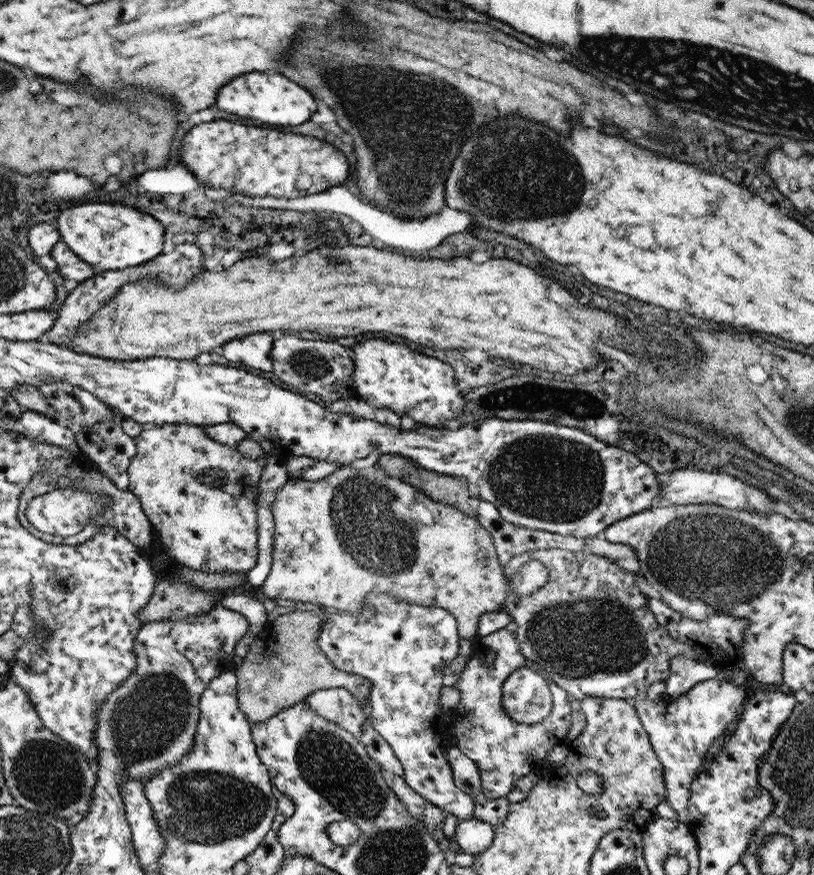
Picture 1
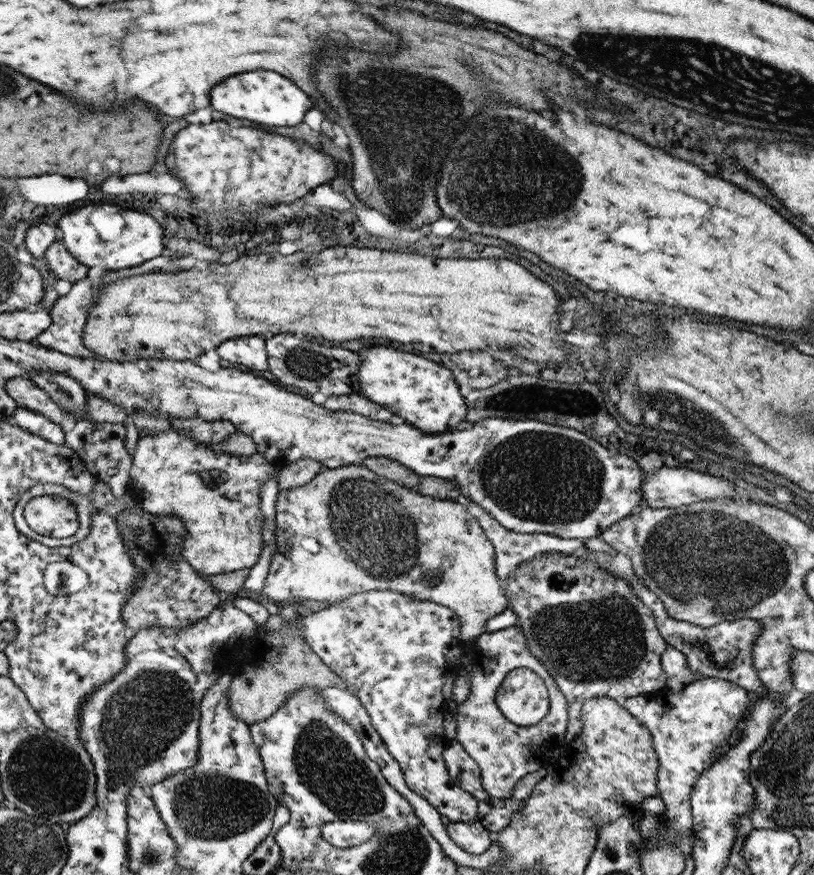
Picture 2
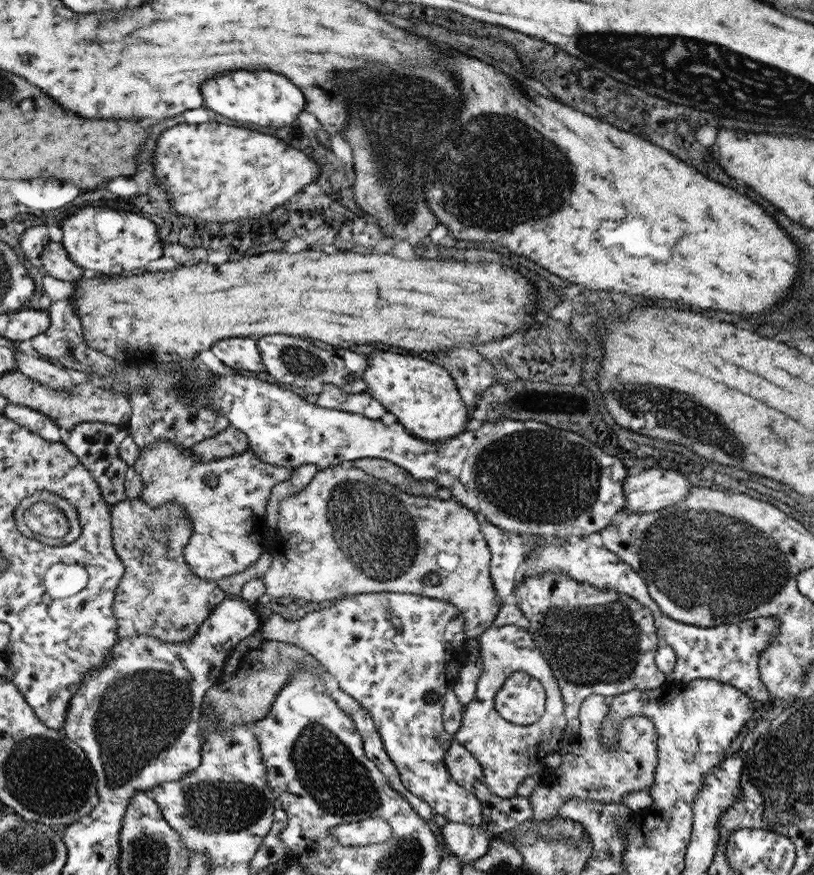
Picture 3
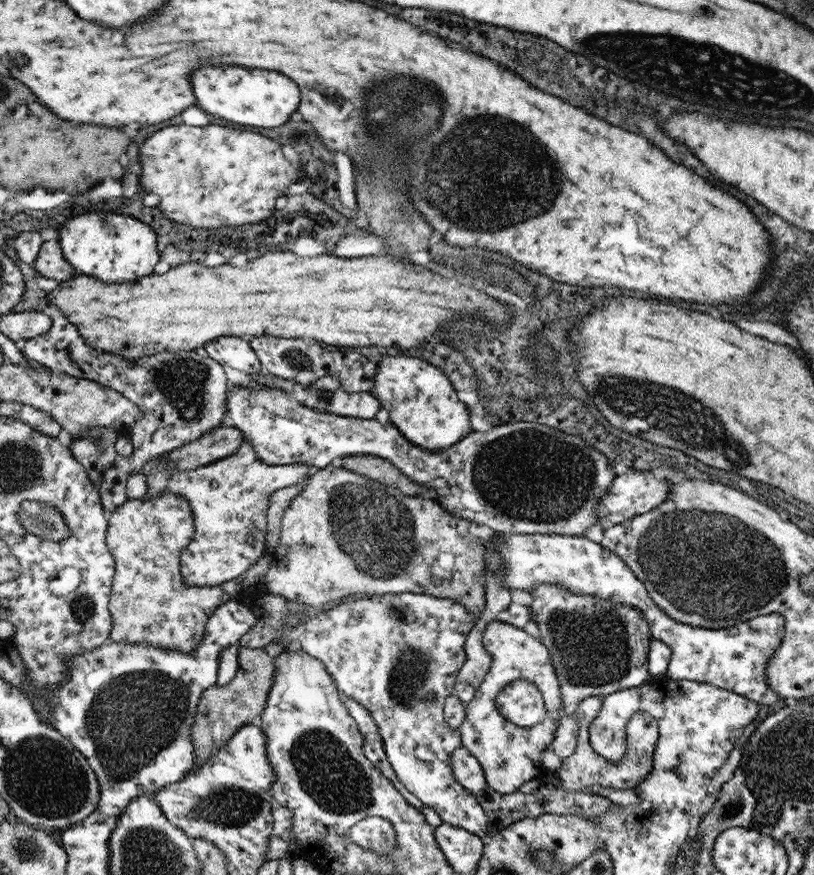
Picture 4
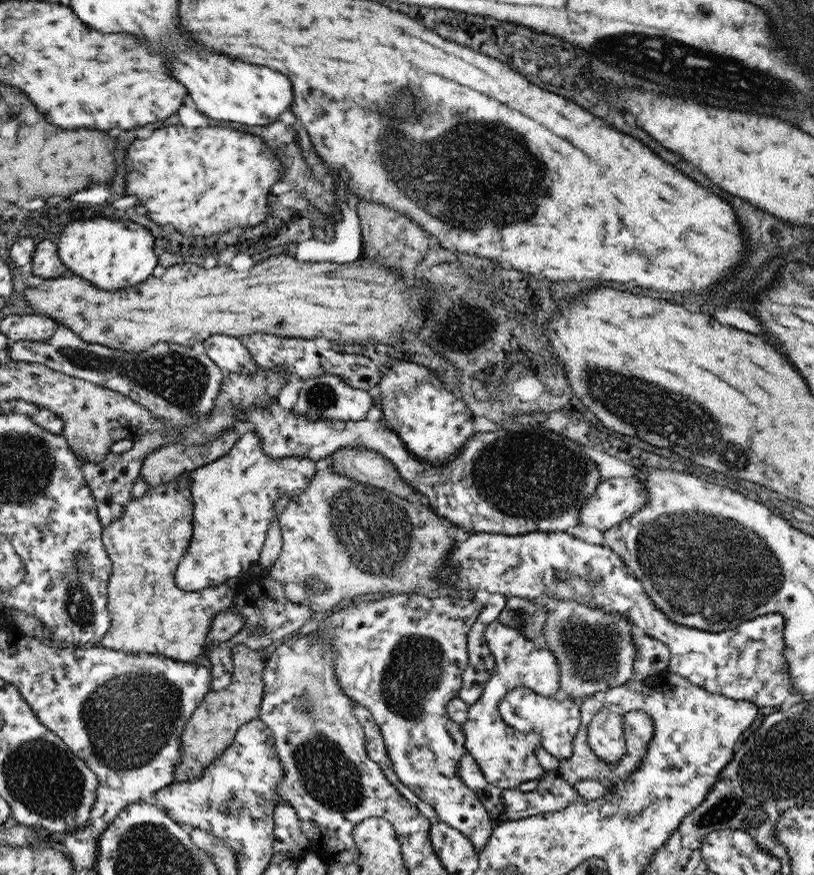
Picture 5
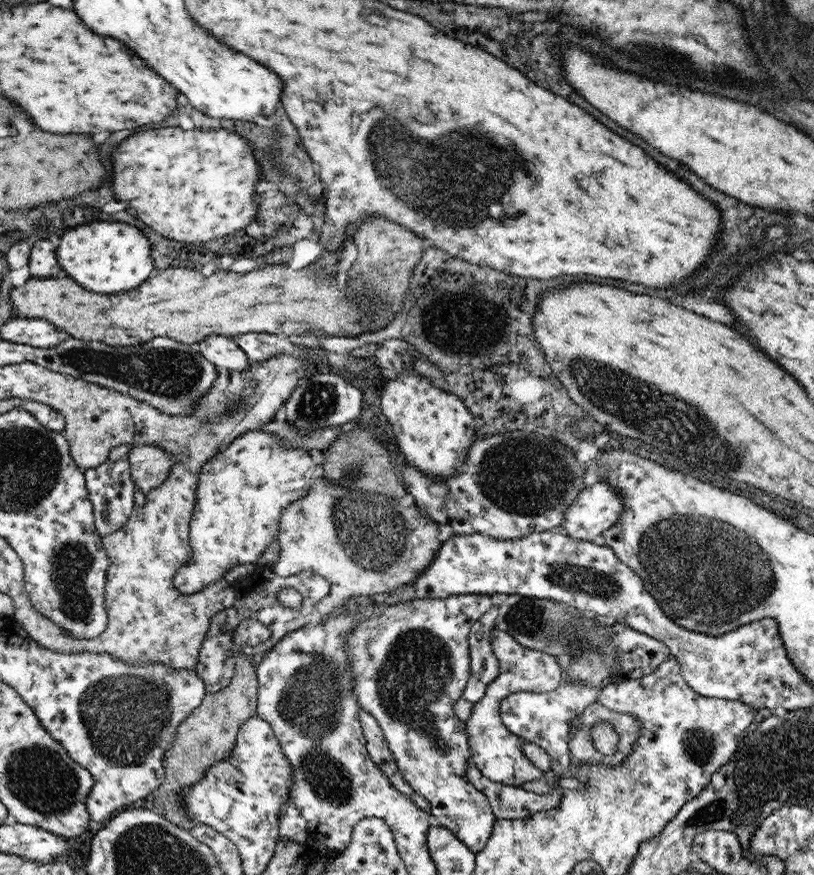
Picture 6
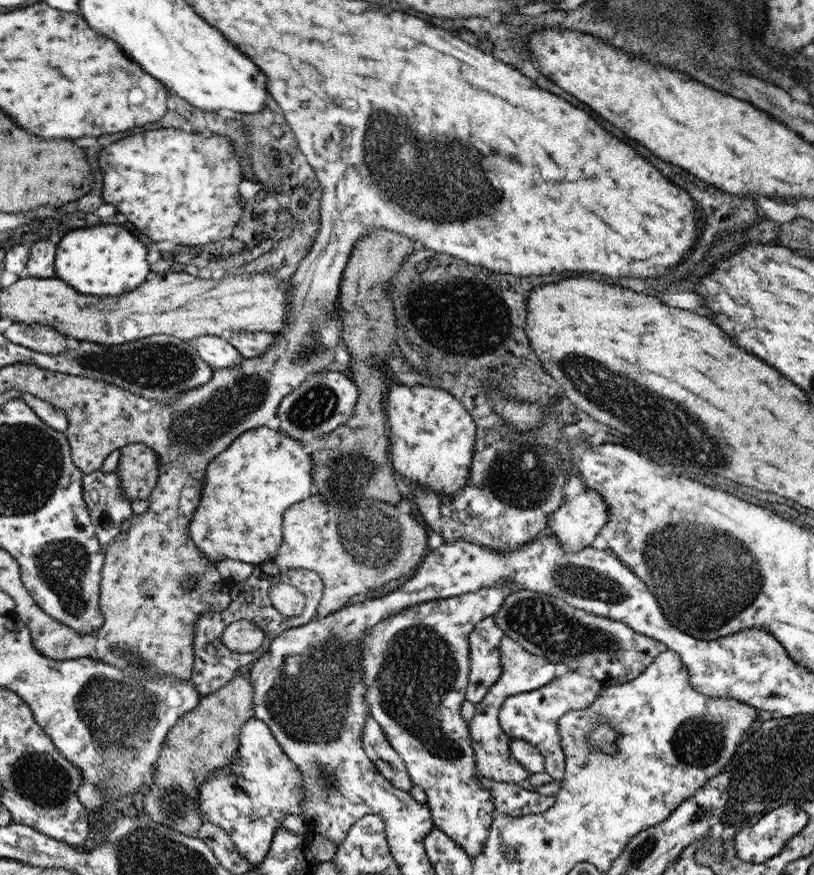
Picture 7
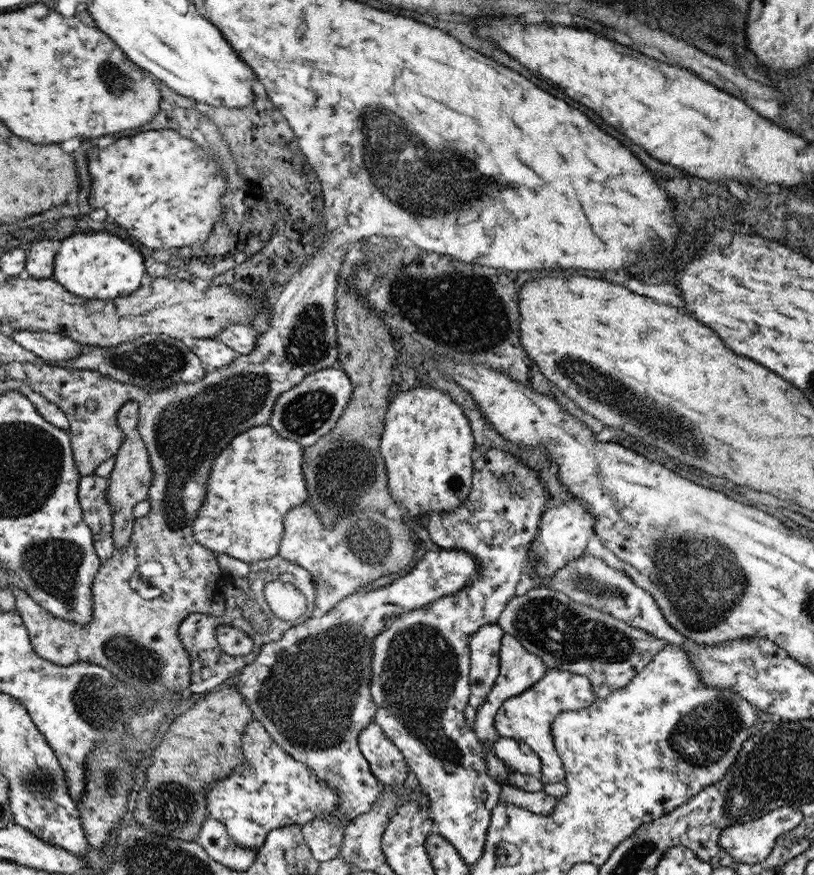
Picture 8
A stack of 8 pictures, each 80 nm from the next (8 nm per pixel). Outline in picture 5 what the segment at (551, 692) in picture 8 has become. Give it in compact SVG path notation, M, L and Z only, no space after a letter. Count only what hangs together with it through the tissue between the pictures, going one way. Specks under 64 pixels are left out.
M516 686L500 698L498 708L505 724L519 732L539 734L541 747L561 762L572 756L572 743L580 727L580 701L568 697L561 688L555 695L544 697L525 686Z

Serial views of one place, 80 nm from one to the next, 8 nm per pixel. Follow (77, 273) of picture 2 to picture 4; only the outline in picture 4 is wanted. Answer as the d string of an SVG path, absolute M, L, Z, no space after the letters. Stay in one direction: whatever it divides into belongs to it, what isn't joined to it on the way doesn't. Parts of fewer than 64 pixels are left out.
M57 240L43 241L35 256L32 266L38 275L57 282L65 282L75 278L75 269L63 259Z

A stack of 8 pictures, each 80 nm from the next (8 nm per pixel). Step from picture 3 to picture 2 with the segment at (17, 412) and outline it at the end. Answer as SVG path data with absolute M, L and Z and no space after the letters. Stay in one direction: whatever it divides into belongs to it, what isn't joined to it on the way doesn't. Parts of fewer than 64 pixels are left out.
M15 407L10 421L27 432L52 441L53 444L64 444L64 432L61 430L61 427L45 418L42 414Z

